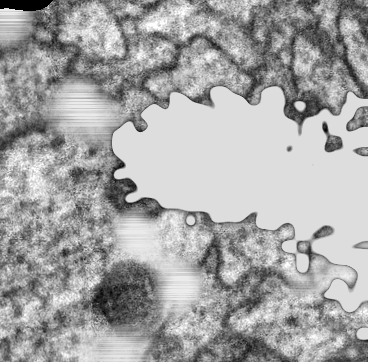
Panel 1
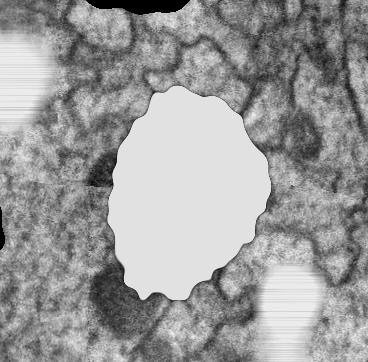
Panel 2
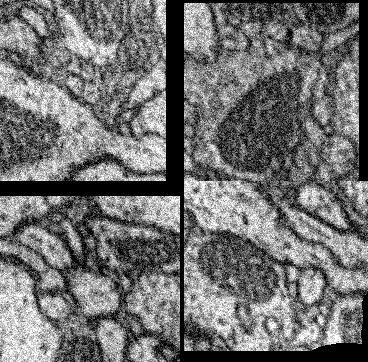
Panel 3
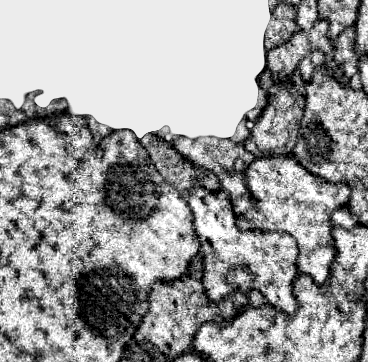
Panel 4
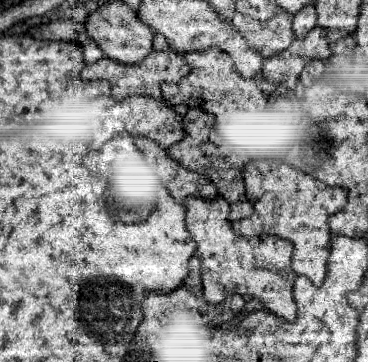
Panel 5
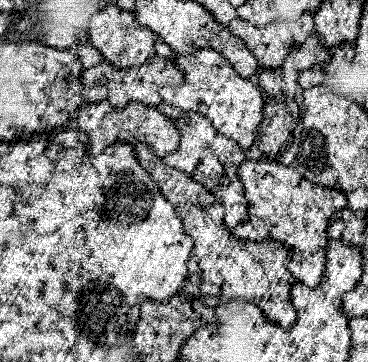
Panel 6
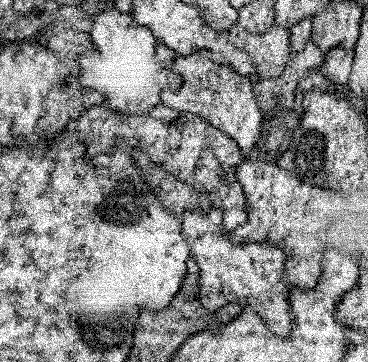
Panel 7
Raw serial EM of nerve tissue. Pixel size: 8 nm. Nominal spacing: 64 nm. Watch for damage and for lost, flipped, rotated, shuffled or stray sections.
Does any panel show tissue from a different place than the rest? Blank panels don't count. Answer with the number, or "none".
3

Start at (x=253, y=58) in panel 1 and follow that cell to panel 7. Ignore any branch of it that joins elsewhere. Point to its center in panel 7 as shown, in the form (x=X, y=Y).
(x=177, y=26)

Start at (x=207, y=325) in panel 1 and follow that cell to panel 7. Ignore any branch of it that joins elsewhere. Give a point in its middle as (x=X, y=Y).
(x=156, y=336)

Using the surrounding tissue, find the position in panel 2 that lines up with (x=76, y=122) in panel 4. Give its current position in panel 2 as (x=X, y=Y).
(x=61, y=119)

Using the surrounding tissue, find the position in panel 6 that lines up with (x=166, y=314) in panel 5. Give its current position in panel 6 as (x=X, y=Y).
(x=166, y=314)

